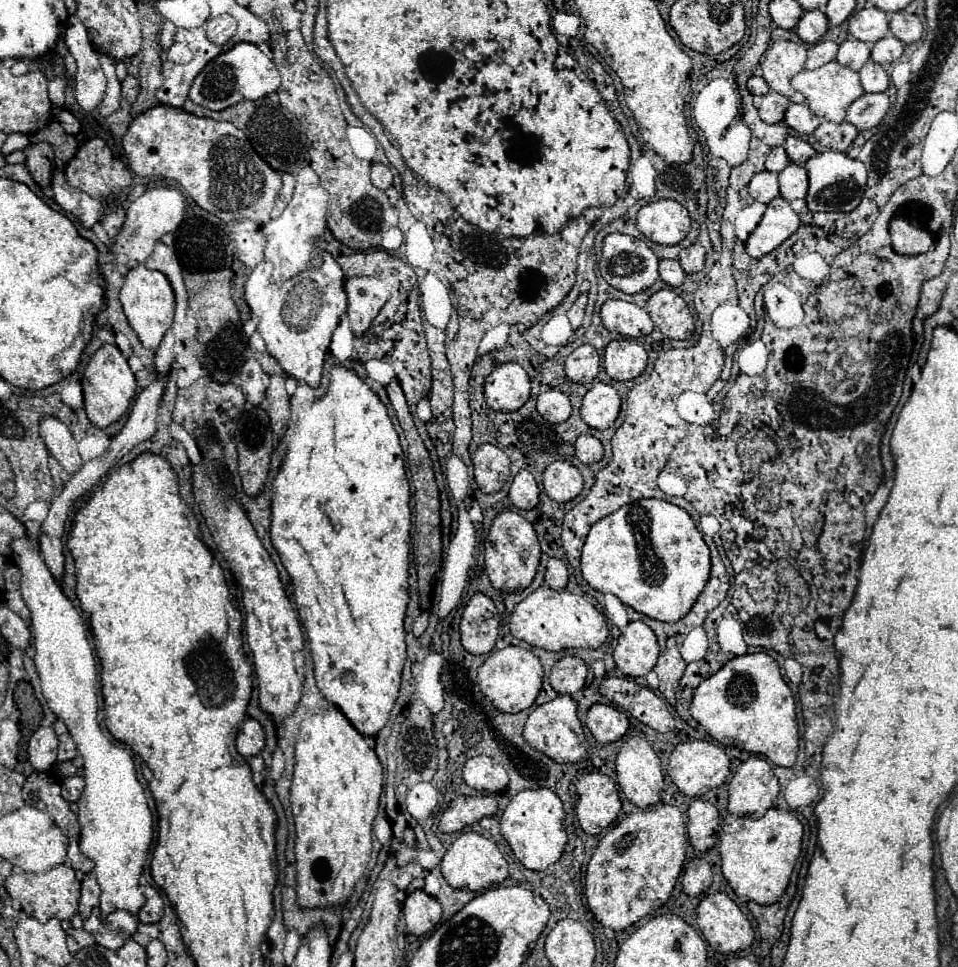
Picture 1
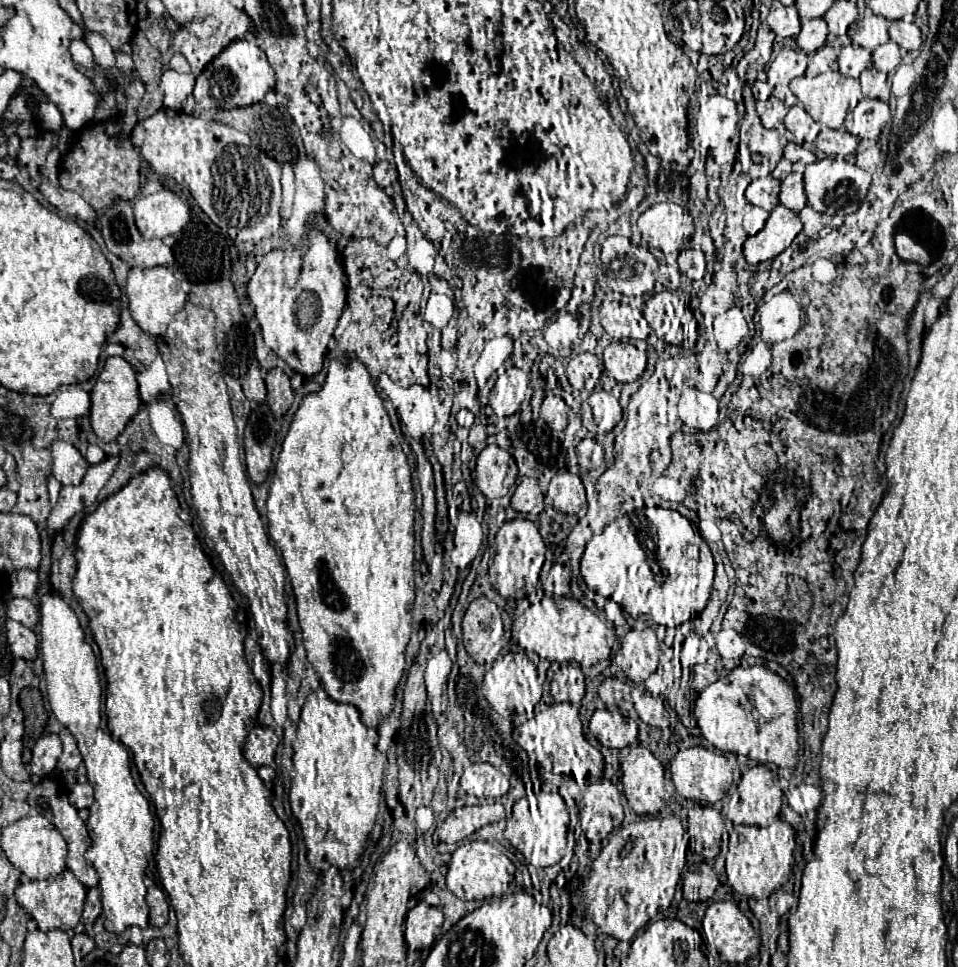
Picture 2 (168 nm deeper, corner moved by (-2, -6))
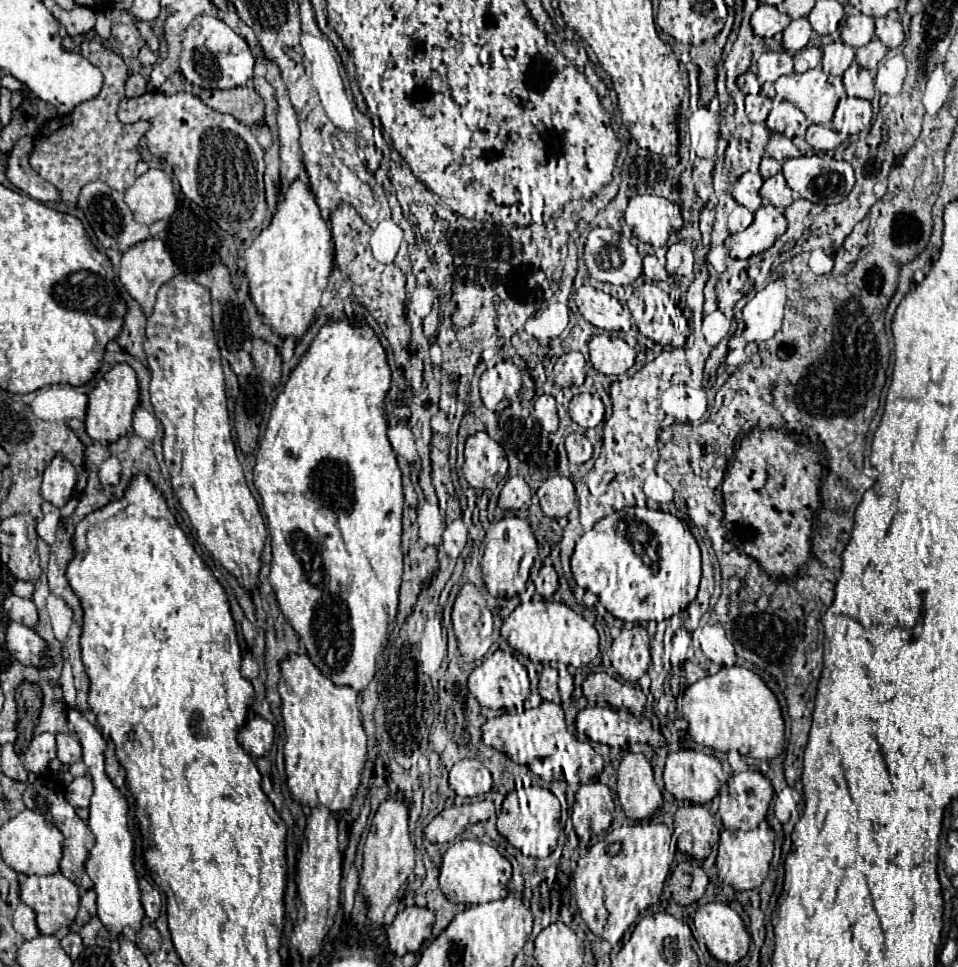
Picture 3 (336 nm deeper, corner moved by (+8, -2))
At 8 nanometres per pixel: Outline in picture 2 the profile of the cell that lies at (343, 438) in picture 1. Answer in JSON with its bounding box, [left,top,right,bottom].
[267,358,415,726]

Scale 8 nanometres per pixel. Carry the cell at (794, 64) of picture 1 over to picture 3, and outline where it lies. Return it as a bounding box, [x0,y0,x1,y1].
[757,50,793,98]

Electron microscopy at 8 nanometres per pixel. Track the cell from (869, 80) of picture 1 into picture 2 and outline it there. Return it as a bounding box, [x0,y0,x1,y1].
[859,68,891,102]

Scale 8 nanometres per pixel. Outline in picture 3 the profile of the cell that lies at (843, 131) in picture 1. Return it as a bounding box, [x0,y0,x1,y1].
[807,124,841,152]

